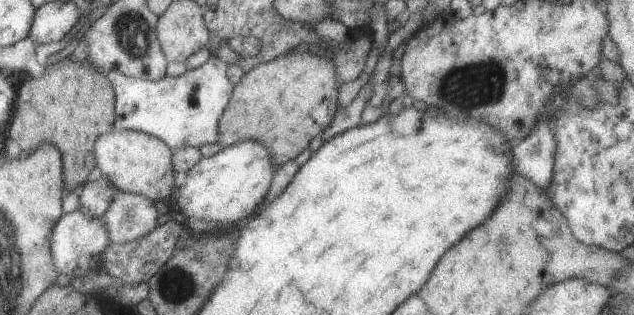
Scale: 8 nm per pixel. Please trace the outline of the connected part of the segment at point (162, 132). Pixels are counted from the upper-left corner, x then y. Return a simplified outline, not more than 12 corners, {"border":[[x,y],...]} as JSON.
{"border":[[228,67],[157,81],[111,70],[114,129],[170,150],[217,142]]}

